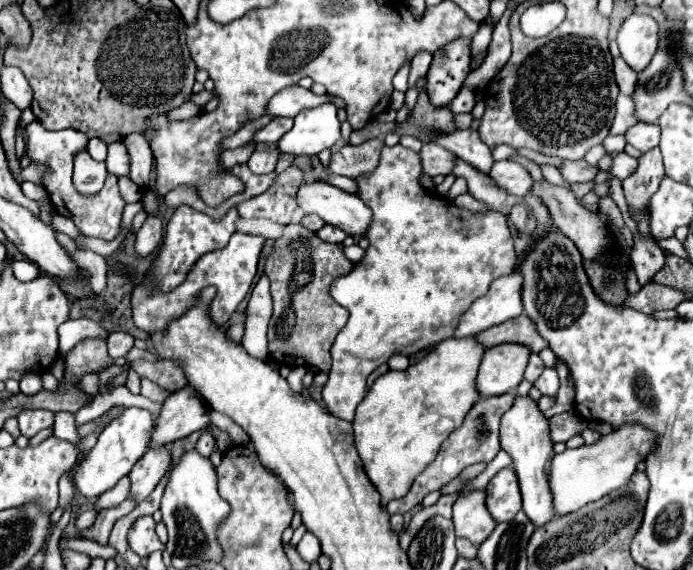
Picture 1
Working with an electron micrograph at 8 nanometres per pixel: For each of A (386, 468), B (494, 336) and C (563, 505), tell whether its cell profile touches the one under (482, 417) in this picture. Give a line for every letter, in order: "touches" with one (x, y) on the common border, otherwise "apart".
A: touches (437, 454)
B: apart
C: apart

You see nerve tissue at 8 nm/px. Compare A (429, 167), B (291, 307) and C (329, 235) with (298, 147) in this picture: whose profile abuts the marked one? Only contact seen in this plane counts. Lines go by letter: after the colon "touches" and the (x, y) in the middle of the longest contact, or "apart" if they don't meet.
A: apart
B: apart
C: apart

